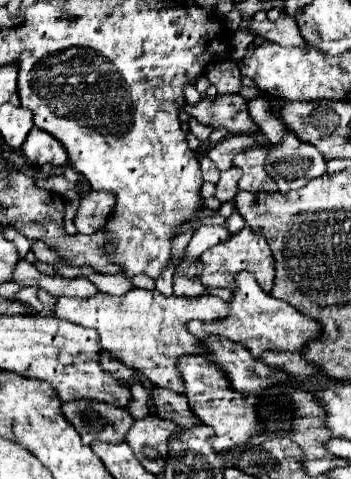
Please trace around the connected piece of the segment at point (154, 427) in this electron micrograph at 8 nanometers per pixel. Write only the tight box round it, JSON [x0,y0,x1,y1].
[128,416,180,460]

